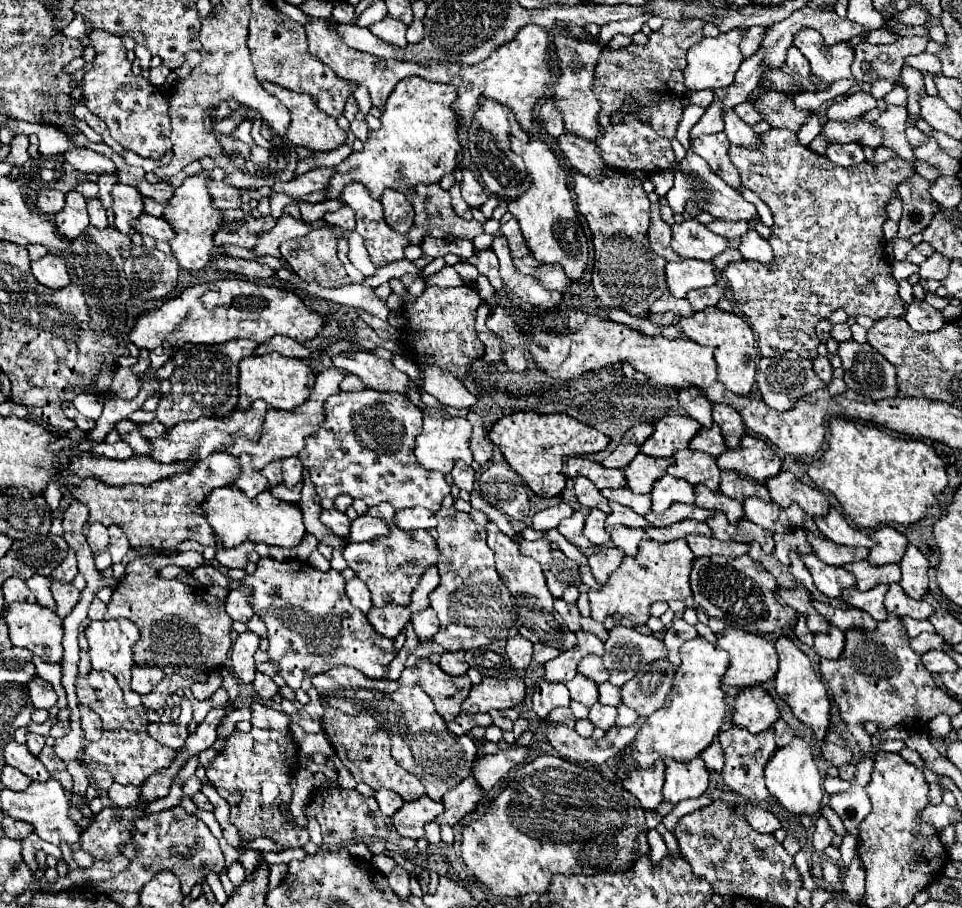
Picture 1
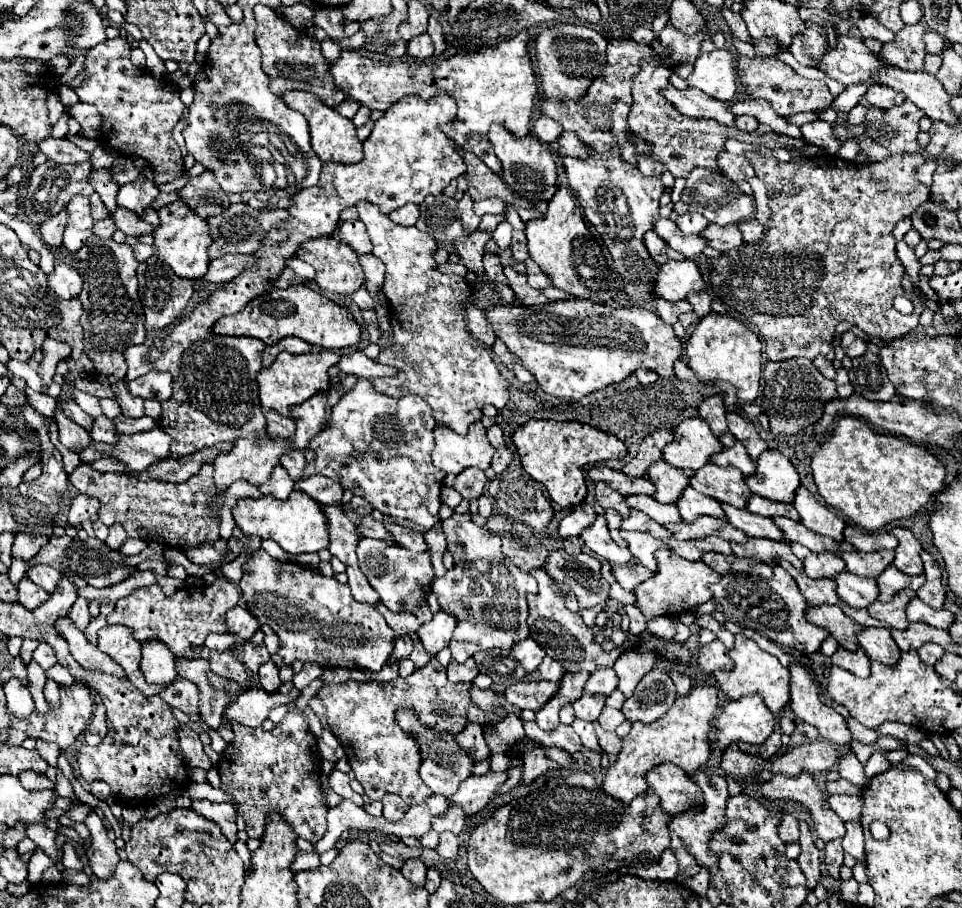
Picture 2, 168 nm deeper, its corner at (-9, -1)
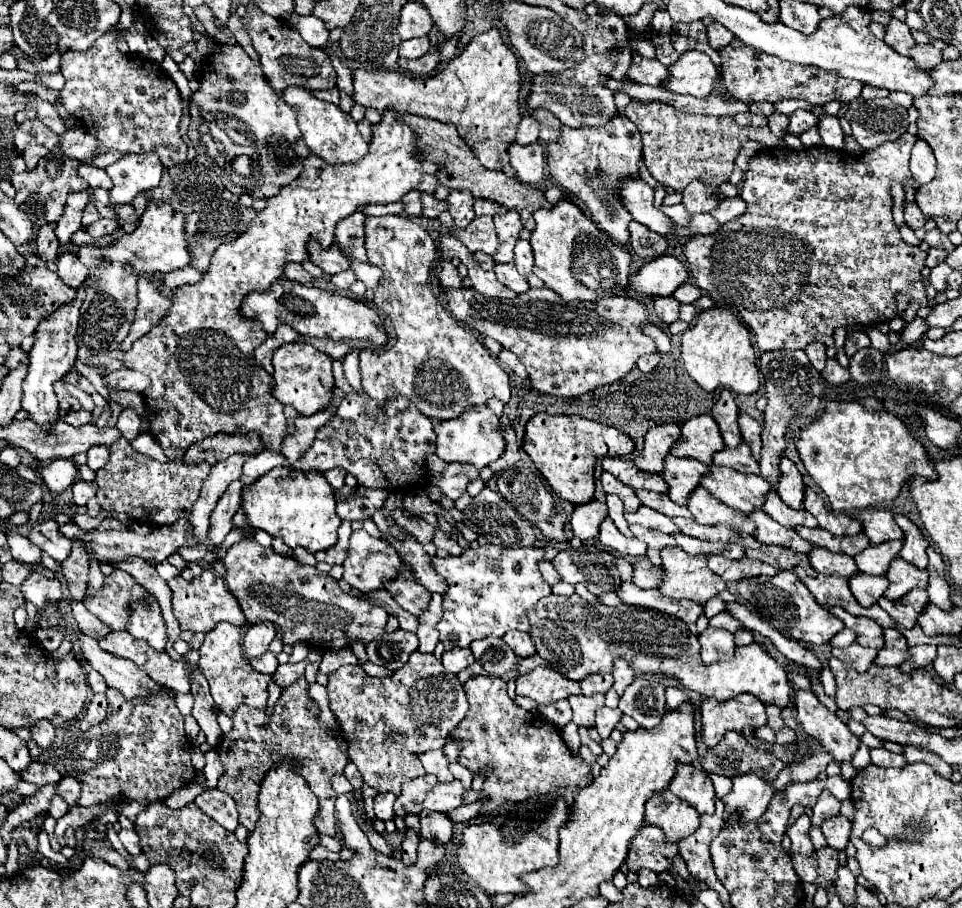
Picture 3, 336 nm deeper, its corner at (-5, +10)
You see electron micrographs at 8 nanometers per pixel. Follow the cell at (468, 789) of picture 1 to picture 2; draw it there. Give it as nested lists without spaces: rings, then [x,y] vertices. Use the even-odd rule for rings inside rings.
[[[450,807],[444,815],[436,817],[436,821],[432,821],[432,829],[436,833],[444,833],[444,831],[450,831],[454,835],[458,835],[466,825],[466,817],[464,817],[464,811],[460,807]]]

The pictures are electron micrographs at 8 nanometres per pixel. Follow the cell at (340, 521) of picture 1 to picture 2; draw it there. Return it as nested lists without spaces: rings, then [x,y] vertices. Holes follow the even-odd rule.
[[[364,517],[364,523],[358,527],[360,533],[364,533],[364,537],[372,537],[372,539],[380,539],[386,541],[388,545],[398,545],[396,539],[392,539],[392,533],[388,533],[388,529],[384,527],[382,521],[376,521],[374,517]]]

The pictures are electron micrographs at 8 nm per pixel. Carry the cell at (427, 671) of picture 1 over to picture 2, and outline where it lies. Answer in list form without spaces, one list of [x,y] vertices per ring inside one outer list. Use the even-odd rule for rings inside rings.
[[[430,659],[428,665],[422,669],[416,669],[410,677],[402,679],[396,677],[390,683],[378,683],[378,681],[346,681],[340,685],[326,685],[318,691],[318,699],[328,709],[328,725],[334,737],[340,741],[342,749],[346,751],[346,757],[350,761],[352,771],[356,773],[358,783],[364,787],[366,795],[372,801],[380,801],[386,793],[394,793],[402,797],[408,805],[416,805],[426,801],[432,791],[424,785],[420,779],[420,745],[416,745],[416,737],[410,733],[404,733],[402,727],[396,723],[396,711],[398,709],[412,709],[416,717],[420,717],[420,723],[426,729],[432,729],[432,733],[448,733],[448,735],[458,735],[466,727],[466,707],[470,703],[471,683],[450,683],[446,679],[446,669],[438,663],[438,659]]]

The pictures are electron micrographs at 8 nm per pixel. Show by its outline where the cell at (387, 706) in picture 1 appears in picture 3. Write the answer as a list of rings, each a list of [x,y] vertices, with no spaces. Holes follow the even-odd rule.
[[[442,750],[424,752],[420,756],[420,762],[428,774],[434,774],[438,778],[438,782],[452,782],[454,780],[454,776],[448,770],[448,758],[444,756]]]

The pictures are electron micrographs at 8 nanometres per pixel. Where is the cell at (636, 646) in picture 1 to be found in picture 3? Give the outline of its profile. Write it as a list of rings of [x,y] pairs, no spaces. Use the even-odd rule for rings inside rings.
[[[616,658],[614,660],[614,668],[612,668],[612,676],[614,676],[614,686],[612,688],[622,696],[626,686],[634,680],[632,664],[626,658]]]

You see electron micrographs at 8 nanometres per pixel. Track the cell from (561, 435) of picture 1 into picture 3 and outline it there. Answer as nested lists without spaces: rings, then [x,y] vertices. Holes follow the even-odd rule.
[[[542,412],[528,420],[522,448],[562,500],[584,504],[590,502],[594,494],[596,458],[626,456],[634,450],[634,442],[624,432],[582,416],[552,416]]]

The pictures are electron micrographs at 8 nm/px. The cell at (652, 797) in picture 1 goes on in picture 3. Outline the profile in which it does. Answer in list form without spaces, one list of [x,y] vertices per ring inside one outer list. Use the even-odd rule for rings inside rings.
[[[678,764],[668,784],[668,790],[678,798],[684,798],[700,814],[714,812],[714,786],[710,778],[692,764]]]

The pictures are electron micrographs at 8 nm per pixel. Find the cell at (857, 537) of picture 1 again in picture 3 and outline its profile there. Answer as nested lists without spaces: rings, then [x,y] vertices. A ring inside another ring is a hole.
[[[862,510],[856,514],[862,522],[862,532],[872,544],[882,544],[888,540],[902,540],[902,530],[896,526],[894,518],[886,510]]]

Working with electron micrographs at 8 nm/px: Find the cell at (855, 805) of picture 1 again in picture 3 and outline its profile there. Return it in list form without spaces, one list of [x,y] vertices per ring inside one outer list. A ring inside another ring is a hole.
[[[822,790],[818,802],[812,808],[812,824],[820,826],[820,822],[828,816],[836,816],[840,812],[840,800],[834,798],[828,790]]]

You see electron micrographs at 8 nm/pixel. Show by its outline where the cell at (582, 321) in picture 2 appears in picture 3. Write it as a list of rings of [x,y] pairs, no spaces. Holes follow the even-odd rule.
[[[464,288],[444,290],[444,298],[456,320],[518,354],[532,386],[546,394],[576,398],[624,378],[636,366],[638,356],[658,352],[656,342],[642,330],[650,322],[648,308],[630,296],[600,298],[594,306],[594,302],[562,300],[550,288],[530,288],[512,300],[500,300]]]

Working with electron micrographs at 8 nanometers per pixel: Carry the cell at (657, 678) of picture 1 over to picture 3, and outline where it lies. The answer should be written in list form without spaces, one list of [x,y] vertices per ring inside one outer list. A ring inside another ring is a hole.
[[[648,674],[636,676],[622,694],[618,708],[644,728],[658,726],[664,714],[664,684]]]

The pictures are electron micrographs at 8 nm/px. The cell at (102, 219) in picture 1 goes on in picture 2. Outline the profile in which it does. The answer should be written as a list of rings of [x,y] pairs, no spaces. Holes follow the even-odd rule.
[[[106,217],[106,219],[102,219],[102,221],[98,221],[98,223],[94,223],[94,235],[96,237],[104,237],[104,239],[112,239],[112,235],[114,235],[114,231],[116,231],[116,227],[114,227],[114,223],[112,223],[112,219],[110,217]]]

